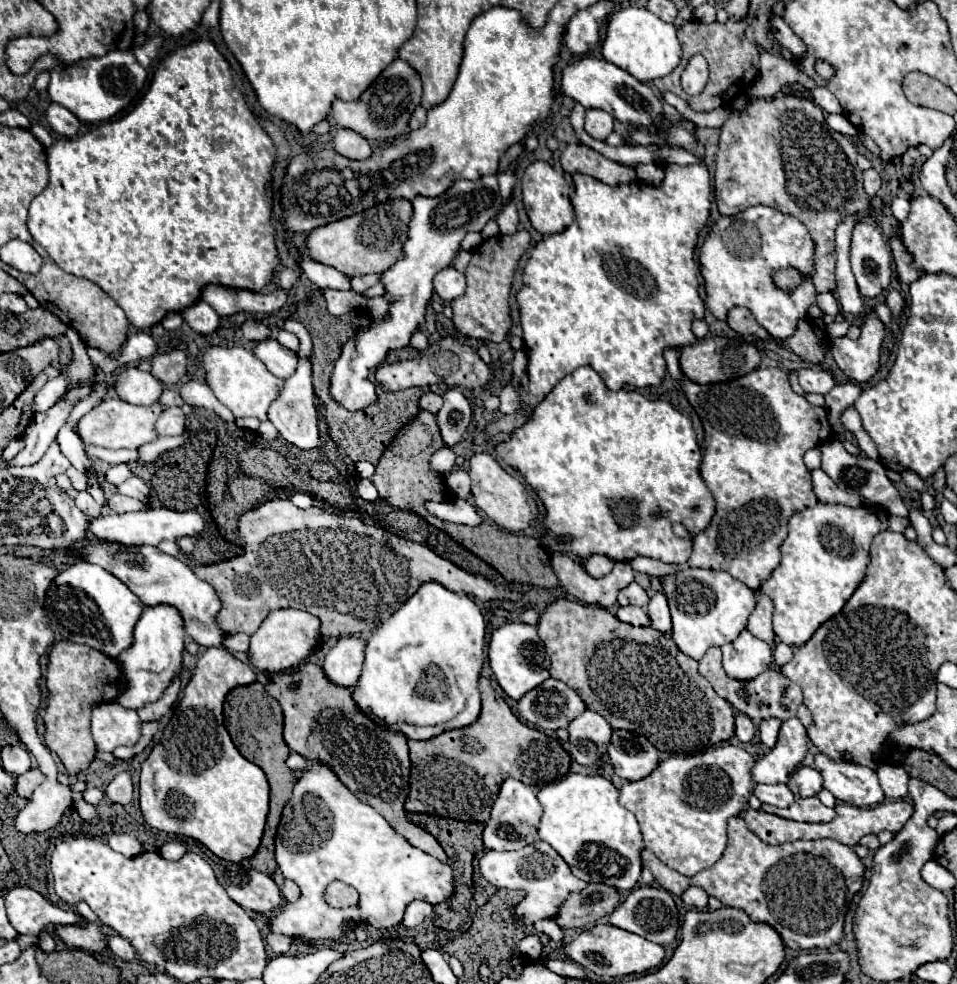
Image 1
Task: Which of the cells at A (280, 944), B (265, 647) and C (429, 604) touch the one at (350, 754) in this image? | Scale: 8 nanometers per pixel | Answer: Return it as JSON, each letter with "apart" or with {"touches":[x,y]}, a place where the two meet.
{"A":"apart","B":{"touches":[288,670]},"C":{"touches":[373,719]}}

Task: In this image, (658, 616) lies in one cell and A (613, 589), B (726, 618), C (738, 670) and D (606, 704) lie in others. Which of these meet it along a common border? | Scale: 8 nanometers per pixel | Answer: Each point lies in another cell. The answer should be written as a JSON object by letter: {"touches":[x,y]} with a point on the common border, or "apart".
{"A":"apart","B":{"touches":[669,611]},"C":"apart","D":{"touches":[658,630]}}

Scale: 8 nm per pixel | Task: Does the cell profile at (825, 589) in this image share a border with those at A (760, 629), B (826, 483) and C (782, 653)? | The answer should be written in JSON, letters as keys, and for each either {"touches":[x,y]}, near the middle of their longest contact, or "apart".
{"A":{"touches":[772,612]},"B":{"touches":[843,504]},"C":{"touches":[784,642]}}

